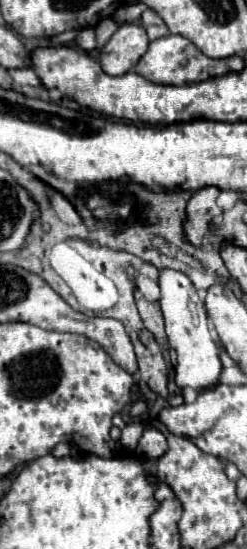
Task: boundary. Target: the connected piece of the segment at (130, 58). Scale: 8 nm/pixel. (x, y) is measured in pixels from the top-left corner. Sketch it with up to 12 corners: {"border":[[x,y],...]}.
{"border":[[125,23],[99,51],[107,75],[135,67],[149,47],[143,25]]}

